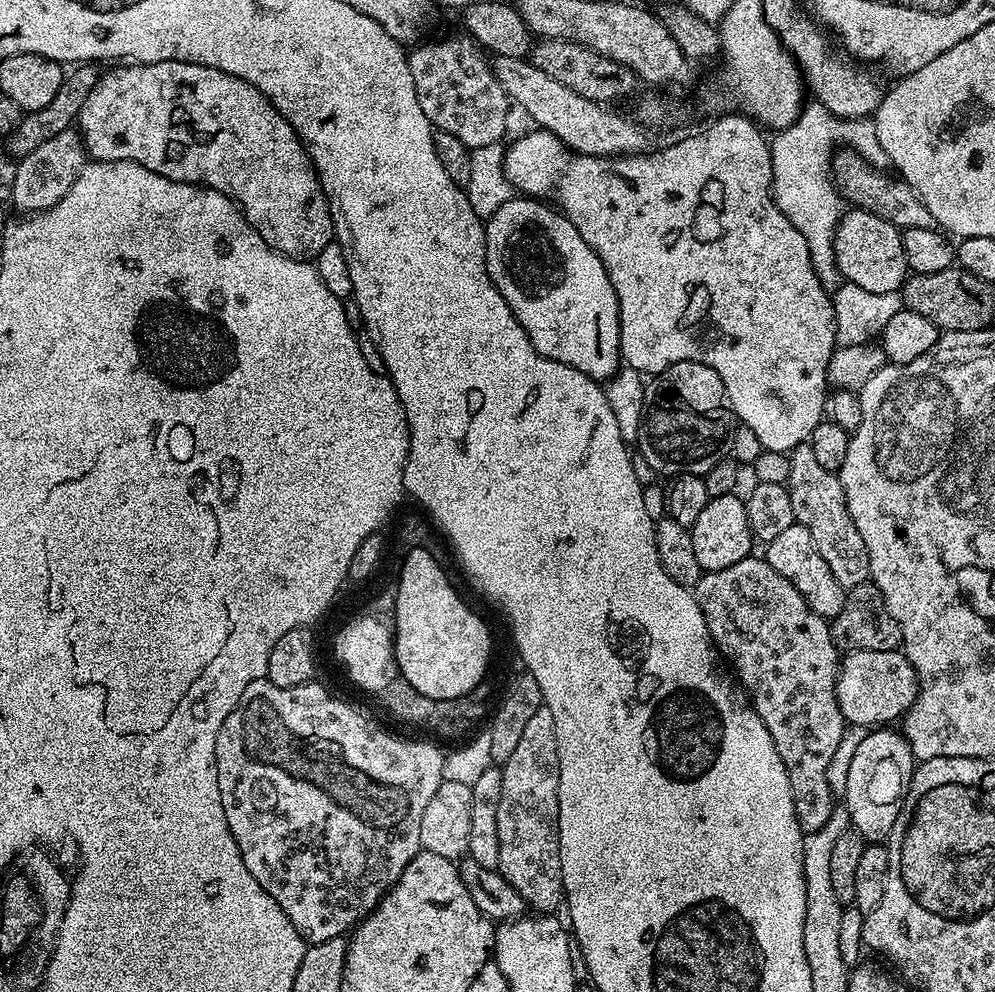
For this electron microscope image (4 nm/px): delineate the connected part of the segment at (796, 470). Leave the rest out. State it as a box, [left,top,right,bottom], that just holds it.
[786,442,869,590]

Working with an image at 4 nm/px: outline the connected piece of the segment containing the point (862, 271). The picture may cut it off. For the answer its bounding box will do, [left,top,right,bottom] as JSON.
[832,207,910,294]

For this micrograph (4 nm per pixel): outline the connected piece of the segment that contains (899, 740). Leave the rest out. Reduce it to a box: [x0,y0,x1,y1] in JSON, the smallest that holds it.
[842,726,914,842]

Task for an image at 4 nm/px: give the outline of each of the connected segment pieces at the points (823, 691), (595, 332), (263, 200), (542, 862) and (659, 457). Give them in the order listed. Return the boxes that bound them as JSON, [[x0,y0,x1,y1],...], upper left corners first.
[[694,556,846,833],[484,198,622,382],[78,60,333,261],[498,707,565,914],[635,362,734,478]]

